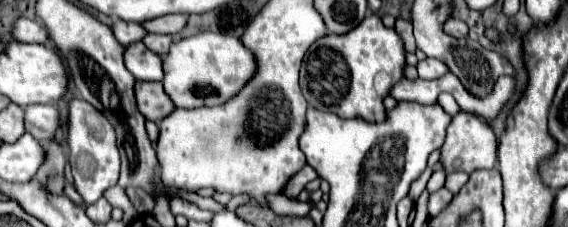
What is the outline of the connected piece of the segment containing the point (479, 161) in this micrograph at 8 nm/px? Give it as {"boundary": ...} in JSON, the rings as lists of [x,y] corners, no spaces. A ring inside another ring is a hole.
{"boundary":[[[460,111],[458,115],[452,117],[452,121],[446,129],[446,139],[444,139],[444,145],[440,147],[440,161],[442,161],[442,169],[446,175],[452,171],[472,173],[476,169],[494,169],[496,167],[496,135],[494,135],[494,131],[478,115]]]}

